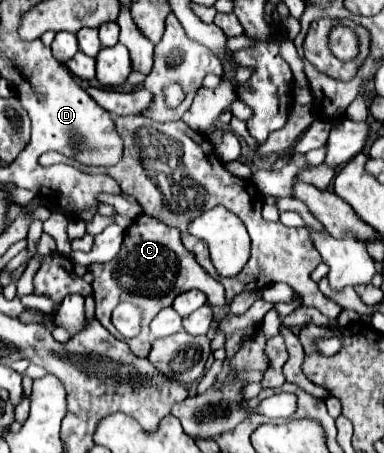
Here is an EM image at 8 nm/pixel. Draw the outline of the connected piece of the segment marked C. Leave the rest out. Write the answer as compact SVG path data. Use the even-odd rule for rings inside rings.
M139 215L137 219L133 219L133 223L125 229L125 239L123 239L121 251L115 259L111 259L109 263L91 263L87 267L87 271L91 271L95 277L93 291L95 291L95 303L97 303L97 309L95 309L97 321L109 333L113 333L117 339L127 341L129 349L139 357L147 357L149 349L151 349L151 331L149 331L151 319L163 307L169 307L179 293L189 291L189 289L199 289L205 293L211 307L227 305L223 285L199 267L195 257L183 247L179 231L173 227L167 227L165 223L161 223L159 219L155 219L151 215ZM121 301L131 301L133 305L137 305L143 311L141 333L133 339L125 339L111 325L111 311Z

